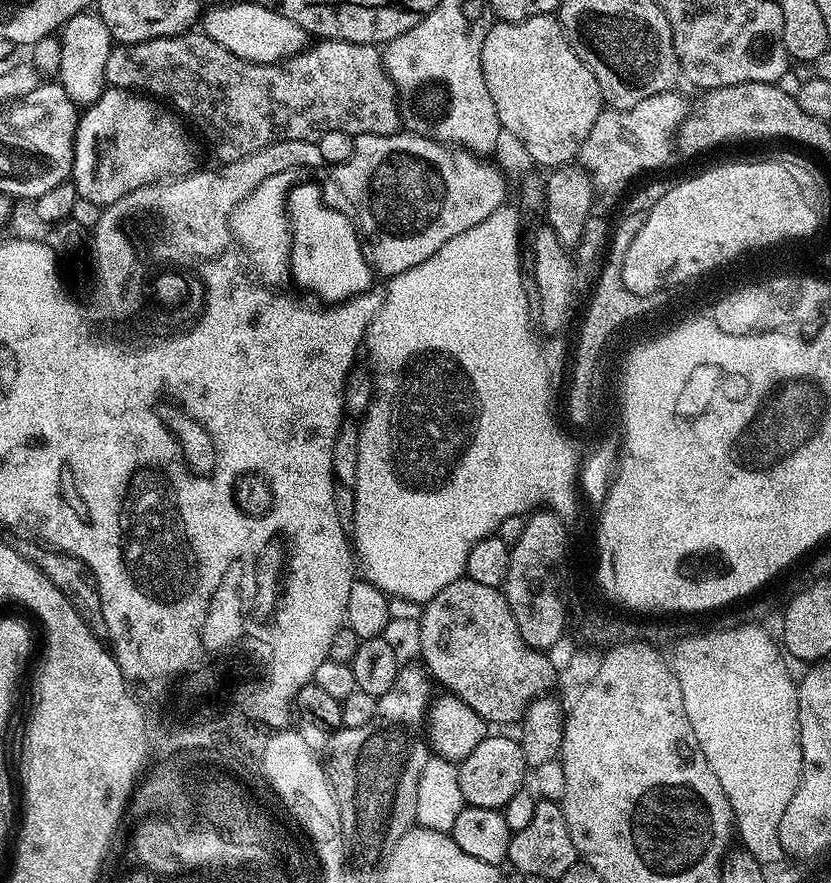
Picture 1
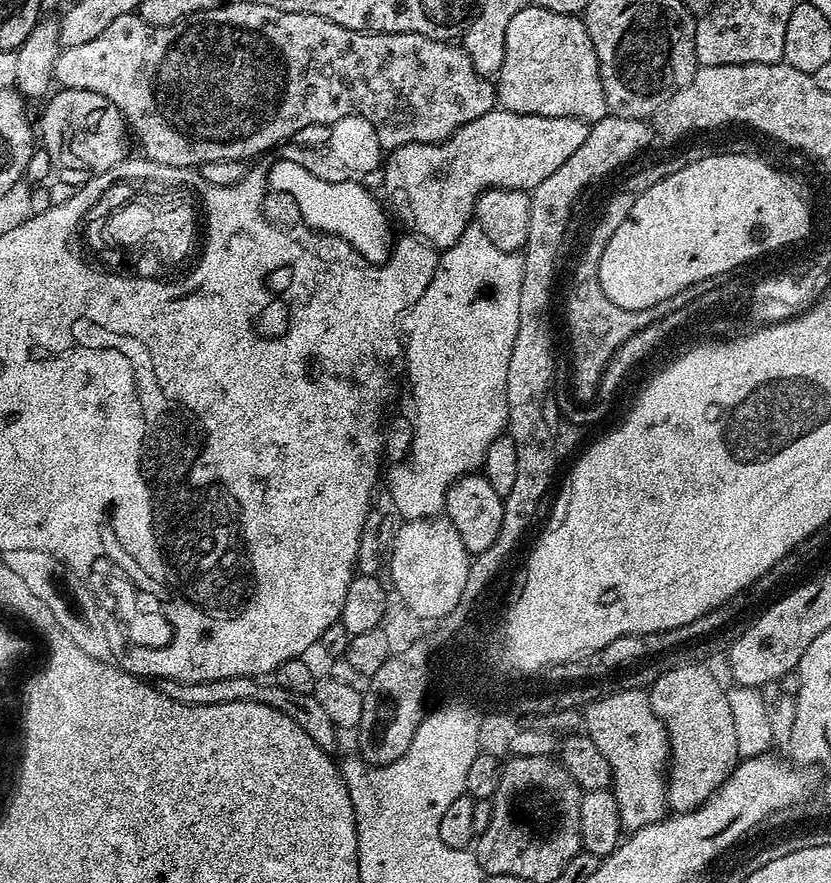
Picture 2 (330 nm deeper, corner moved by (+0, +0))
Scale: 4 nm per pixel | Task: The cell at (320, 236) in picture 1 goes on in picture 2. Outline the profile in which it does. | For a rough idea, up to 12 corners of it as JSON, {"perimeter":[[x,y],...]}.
{"perimeter":[[277,159],[269,189],[291,194],[309,228],[385,264],[389,213],[359,179],[323,181]]}

